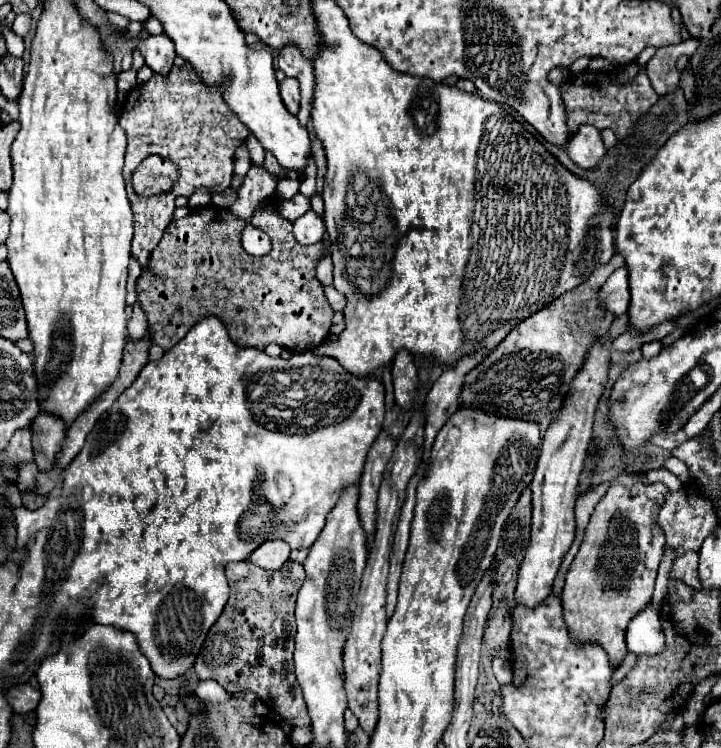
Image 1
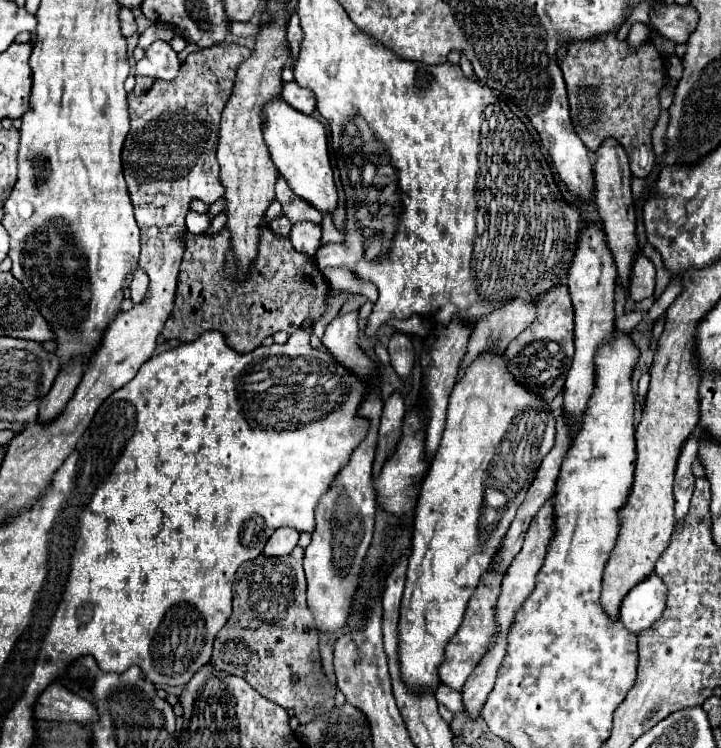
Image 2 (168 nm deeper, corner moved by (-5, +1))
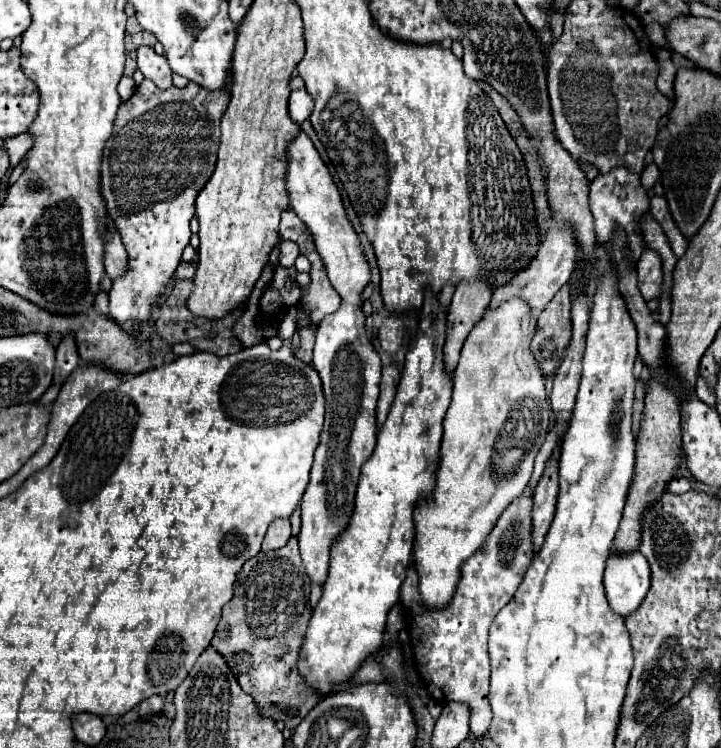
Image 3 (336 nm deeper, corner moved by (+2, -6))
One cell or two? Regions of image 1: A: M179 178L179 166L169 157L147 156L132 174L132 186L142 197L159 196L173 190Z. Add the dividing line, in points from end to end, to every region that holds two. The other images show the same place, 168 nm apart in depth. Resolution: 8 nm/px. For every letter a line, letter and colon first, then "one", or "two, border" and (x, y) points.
A: one

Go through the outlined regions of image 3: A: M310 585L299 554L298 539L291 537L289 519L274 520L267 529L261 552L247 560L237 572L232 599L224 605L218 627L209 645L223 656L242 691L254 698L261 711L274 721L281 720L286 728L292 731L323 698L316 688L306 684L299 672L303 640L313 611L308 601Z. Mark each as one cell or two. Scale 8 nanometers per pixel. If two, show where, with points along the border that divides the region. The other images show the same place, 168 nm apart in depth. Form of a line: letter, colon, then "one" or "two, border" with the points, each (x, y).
A: two, border (291, 537), (277, 550), (261, 551)

